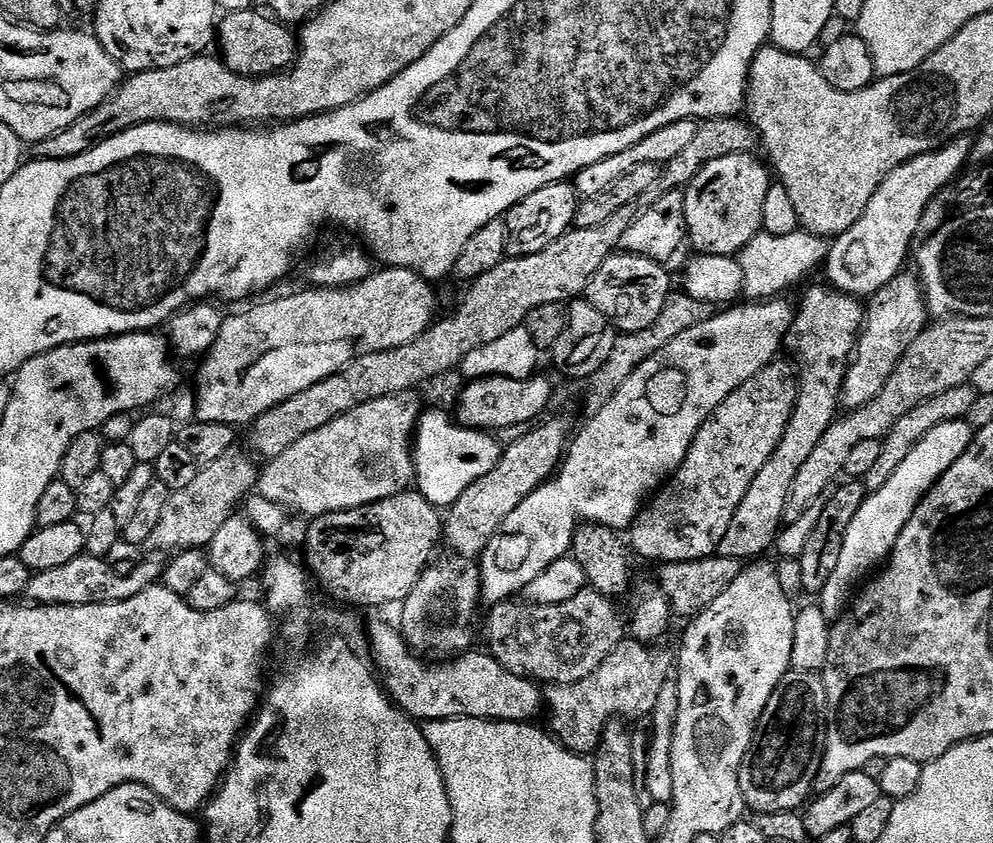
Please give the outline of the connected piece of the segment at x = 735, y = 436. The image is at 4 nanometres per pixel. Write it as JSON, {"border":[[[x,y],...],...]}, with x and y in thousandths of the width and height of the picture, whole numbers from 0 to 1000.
{"border":[[[782,425],[759,444],[755,453],[747,453],[743,463],[736,465],[717,488],[717,495],[703,510],[685,556],[678,560],[668,578],[646,601],[636,620],[634,649],[641,661],[645,658],[649,664],[678,669],[722,658],[727,638],[731,638],[731,629],[735,629],[739,605],[743,605],[747,591],[751,591],[751,581],[755,581],[755,572],[763,567],[763,558],[775,548],[775,539],[779,539],[783,524],[788,524],[788,515],[792,515],[792,505],[800,491],[803,459],[803,438],[793,426]]]}

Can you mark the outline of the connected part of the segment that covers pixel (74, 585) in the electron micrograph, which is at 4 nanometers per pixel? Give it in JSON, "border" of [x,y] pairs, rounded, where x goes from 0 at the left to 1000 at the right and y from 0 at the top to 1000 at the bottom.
{"border":[[[84,658],[58,671],[55,676],[42,676],[35,680],[26,703],[32,716],[65,716],[66,719],[87,719],[88,716],[118,716],[127,714],[143,700],[154,696],[164,684],[165,669],[157,662],[145,662],[126,684],[115,681],[112,668],[100,660]]]}

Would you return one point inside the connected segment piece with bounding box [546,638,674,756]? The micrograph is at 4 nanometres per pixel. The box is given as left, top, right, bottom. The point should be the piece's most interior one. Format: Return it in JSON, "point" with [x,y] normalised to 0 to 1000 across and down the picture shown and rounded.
{"point":[631,813]}

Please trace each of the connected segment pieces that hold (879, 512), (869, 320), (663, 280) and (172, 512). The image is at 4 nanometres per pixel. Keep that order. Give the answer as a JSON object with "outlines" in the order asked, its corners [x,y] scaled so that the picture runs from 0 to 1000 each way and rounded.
{"outlines":[[[[974,497],[954,498],[949,501],[949,505],[941,505],[941,510],[937,510],[937,515],[933,515],[933,520],[928,520],[916,539],[912,539],[912,544],[904,558],[900,558],[896,572],[892,572],[888,581],[871,587],[868,605],[860,610],[860,619],[856,619],[856,629],[852,629],[852,643],[848,643],[844,671],[840,681],[836,681],[836,690],[832,690],[830,699],[824,703],[824,720],[835,733],[845,732],[855,720],[867,689],[881,680],[897,660],[904,633],[908,633],[908,624],[916,619],[927,591],[943,575],[949,562],[953,562],[953,558],[957,558],[957,553],[961,553],[961,548],[965,548],[965,543],[969,543],[969,539],[973,539],[981,516],[981,508],[975,502]]],[[[907,321],[906,326],[888,344],[884,344],[873,357],[870,372],[870,387],[866,390],[862,405],[862,415],[854,429],[852,448],[848,453],[846,477],[851,485],[857,486],[872,482],[884,467],[888,467],[888,458],[896,453],[896,444],[904,434],[904,429],[916,415],[920,401],[928,396],[937,383],[935,359],[931,356],[931,344],[926,340],[925,326]]],[[[625,298],[617,301],[602,316],[602,325],[594,330],[590,355],[625,395],[651,391],[659,387],[674,350],[679,346],[677,332],[668,312],[650,304],[637,304],[636,300]]],[[[242,529],[224,539],[224,543],[219,543],[217,548],[204,552],[199,567],[195,567],[191,577],[173,585],[163,604],[163,616],[159,618],[155,633],[151,633],[151,638],[147,638],[143,647],[144,654],[149,654],[146,655],[149,657],[176,657],[189,650],[208,651],[216,633],[220,633],[221,626],[239,606],[238,600],[255,587],[261,568],[262,555],[259,547]]]]}

